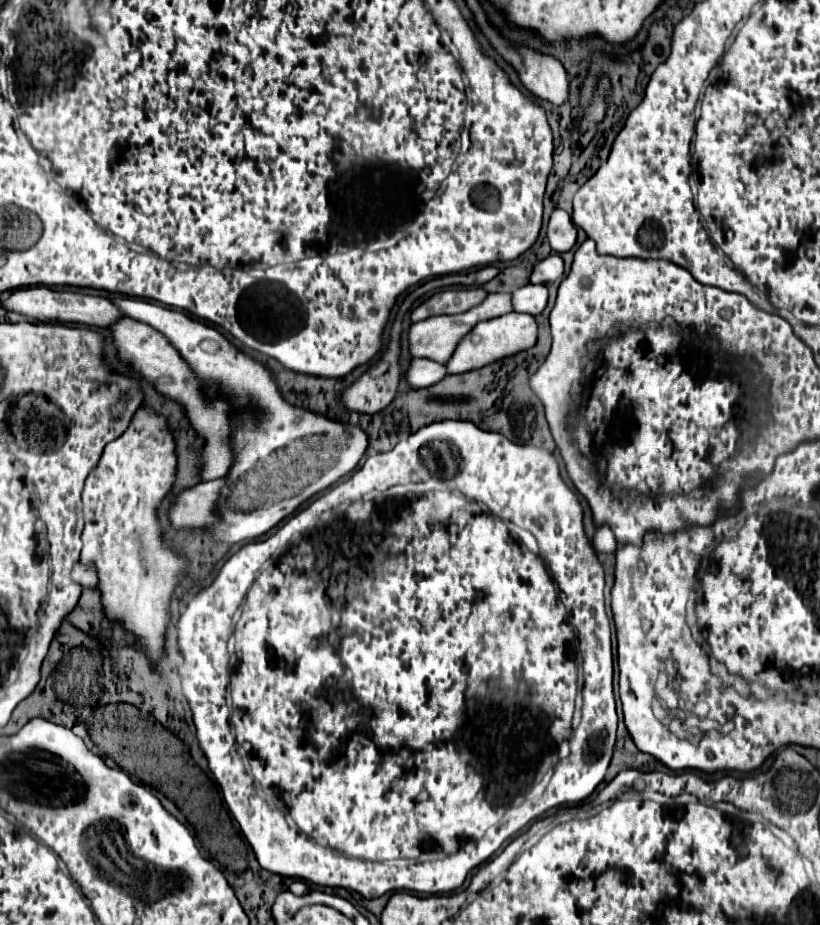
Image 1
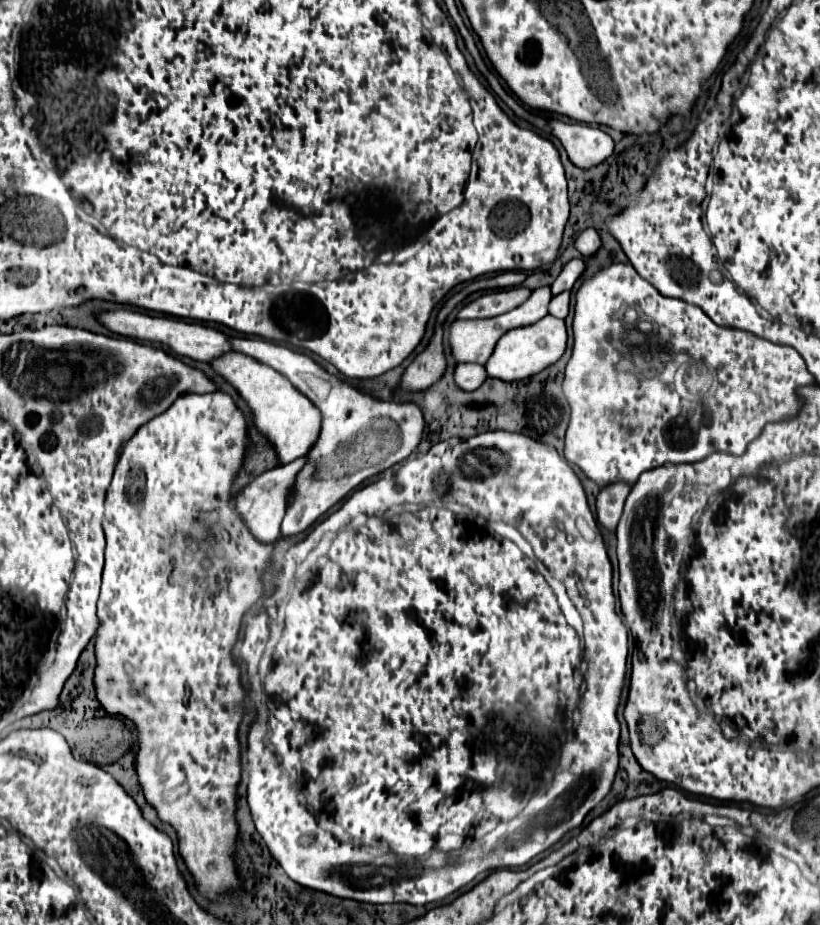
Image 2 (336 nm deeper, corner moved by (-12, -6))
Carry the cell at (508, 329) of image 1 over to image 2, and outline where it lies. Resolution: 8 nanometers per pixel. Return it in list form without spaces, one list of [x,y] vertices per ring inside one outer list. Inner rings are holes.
[[[547,315],[543,319],[539,319],[533,325],[527,327],[517,327],[513,331],[507,331],[493,355],[489,357],[489,361],[485,363],[485,369],[489,373],[489,377],[501,379],[501,381],[519,381],[519,379],[527,379],[539,371],[543,371],[545,367],[553,365],[555,361],[561,359],[561,355],[567,349],[567,329],[565,329],[565,321],[563,319],[555,319],[553,315]]]

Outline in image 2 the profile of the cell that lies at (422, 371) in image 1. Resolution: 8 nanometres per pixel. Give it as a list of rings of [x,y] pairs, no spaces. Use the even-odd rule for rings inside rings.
[[[459,363],[457,369],[455,369],[455,383],[463,391],[475,391],[485,379],[487,379],[487,373],[485,373],[485,367],[483,365]]]

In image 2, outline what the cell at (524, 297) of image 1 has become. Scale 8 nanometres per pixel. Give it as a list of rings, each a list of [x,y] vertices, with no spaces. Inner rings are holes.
[[[563,291],[561,295],[557,295],[557,297],[551,299],[549,313],[553,317],[559,317],[559,319],[565,319],[567,317],[567,313],[569,313],[569,291]]]

